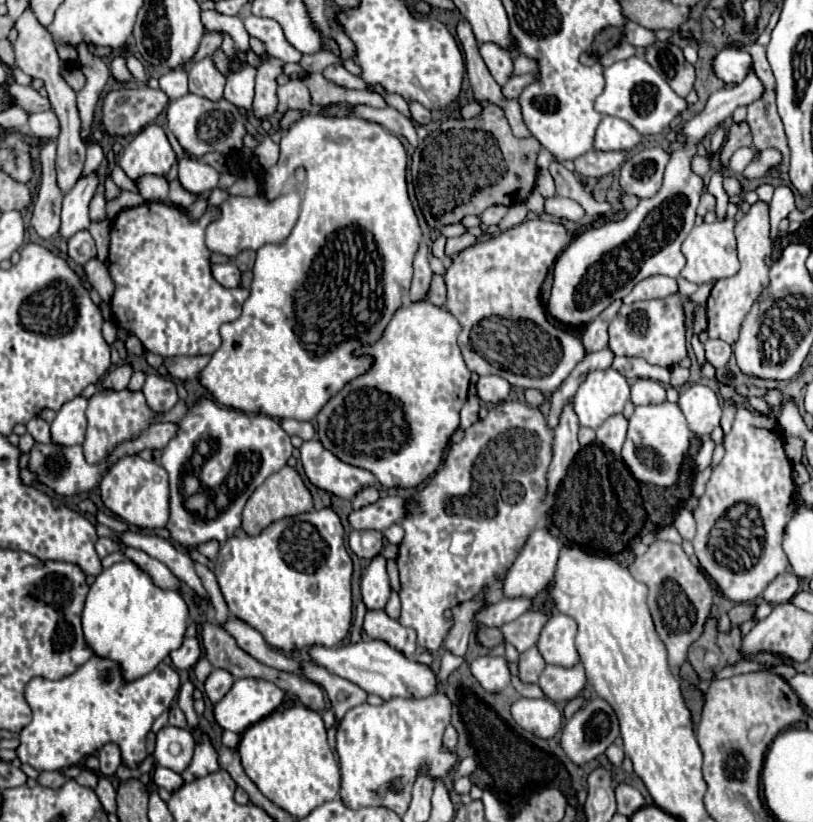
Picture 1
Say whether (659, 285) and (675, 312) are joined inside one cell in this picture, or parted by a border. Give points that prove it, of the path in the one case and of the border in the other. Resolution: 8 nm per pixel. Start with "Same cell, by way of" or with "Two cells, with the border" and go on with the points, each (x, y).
Two cells, with the border (622, 304), (631, 304), (635, 301), (649, 299), (662, 299), (663, 297), (668, 297), (678, 292)

